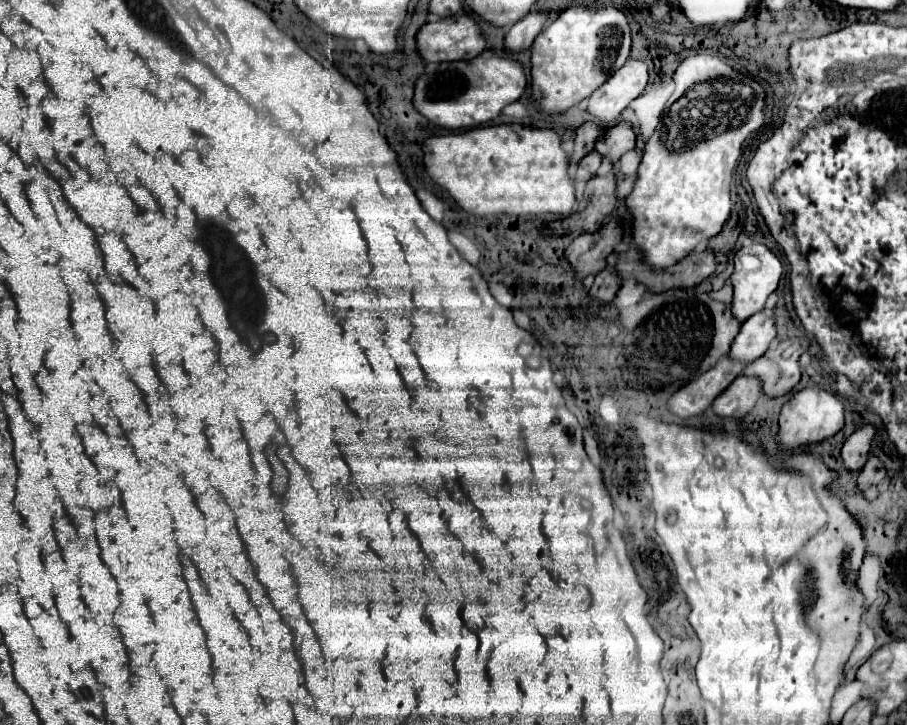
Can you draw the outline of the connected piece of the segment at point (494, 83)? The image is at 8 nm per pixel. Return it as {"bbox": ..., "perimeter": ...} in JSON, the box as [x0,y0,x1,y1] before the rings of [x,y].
{"bbox":[413,58,527,130],"perimeter":[[[473,58],[461,62],[441,62],[425,64],[425,72],[415,80],[413,106],[429,122],[459,130],[485,124],[499,116],[499,112],[521,98],[525,92],[527,78],[523,66],[509,58]]]}

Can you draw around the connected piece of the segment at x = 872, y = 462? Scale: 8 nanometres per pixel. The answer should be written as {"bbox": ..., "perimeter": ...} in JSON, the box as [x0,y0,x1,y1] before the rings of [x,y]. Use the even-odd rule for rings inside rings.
{"bbox":[857,456,885,500],"perimeter":[[[871,456],[857,476],[857,488],[867,500],[875,500],[877,498],[877,486],[883,478],[885,478],[883,464],[875,456]]]}

